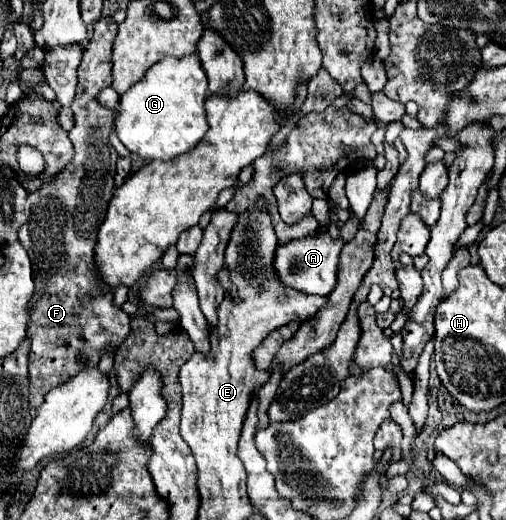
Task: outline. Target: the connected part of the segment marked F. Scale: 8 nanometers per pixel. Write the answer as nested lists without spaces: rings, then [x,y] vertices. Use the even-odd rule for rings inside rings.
[[[101,17],[101,19],[95,23],[95,33],[93,33],[93,37],[91,37],[91,41],[89,41],[89,45],[87,45],[87,49],[85,49],[85,53],[83,53],[83,59],[81,59],[79,69],[77,69],[77,71],[79,71],[79,85],[77,85],[75,99],[73,99],[73,103],[71,103],[73,121],[75,121],[73,129],[69,131],[69,139],[71,139],[71,143],[73,143],[73,147],[75,147],[73,161],[71,161],[63,171],[59,171],[49,183],[41,185],[41,187],[39,187],[37,191],[33,191],[33,193],[27,193],[25,211],[29,213],[29,219],[27,219],[27,223],[21,225],[21,229],[19,229],[19,241],[21,241],[23,247],[27,249],[27,255],[29,255],[31,265],[33,265],[33,281],[35,281],[35,293],[33,293],[33,297],[31,297],[31,301],[29,301],[29,323],[27,323],[27,337],[29,337],[29,341],[31,341],[31,349],[29,349],[29,385],[47,385],[47,391],[49,391],[49,385],[51,385],[51,387],[53,387],[53,385],[61,385],[61,383],[65,383],[71,375],[79,373],[83,367],[91,365],[93,361],[99,361],[99,355],[101,355],[103,351],[107,351],[107,349],[113,347],[113,345],[121,345],[121,341],[123,341],[125,335],[129,333],[129,321],[131,321],[131,317],[129,317],[125,311],[113,307],[113,295],[111,295],[111,293],[101,295],[101,297],[95,297],[95,299],[87,295],[87,293],[97,285],[97,275],[95,275],[95,267],[93,267],[93,245],[95,245],[95,239],[97,239],[97,229],[99,229],[99,225],[101,225],[103,219],[105,219],[105,211],[107,211],[109,199],[111,199],[113,189],[115,189],[113,177],[115,177],[117,151],[115,151],[113,145],[109,143],[109,131],[111,131],[111,125],[113,125],[113,111],[111,111],[111,109],[103,109],[101,105],[97,105],[97,103],[93,101],[95,95],[97,95],[101,89],[105,89],[105,87],[111,85],[111,45],[113,45],[115,33],[117,33],[117,25],[115,25],[115,21],[113,21],[111,17]],[[79,353],[89,353],[89,359],[87,359],[85,363],[81,363],[81,361],[77,359]]]

